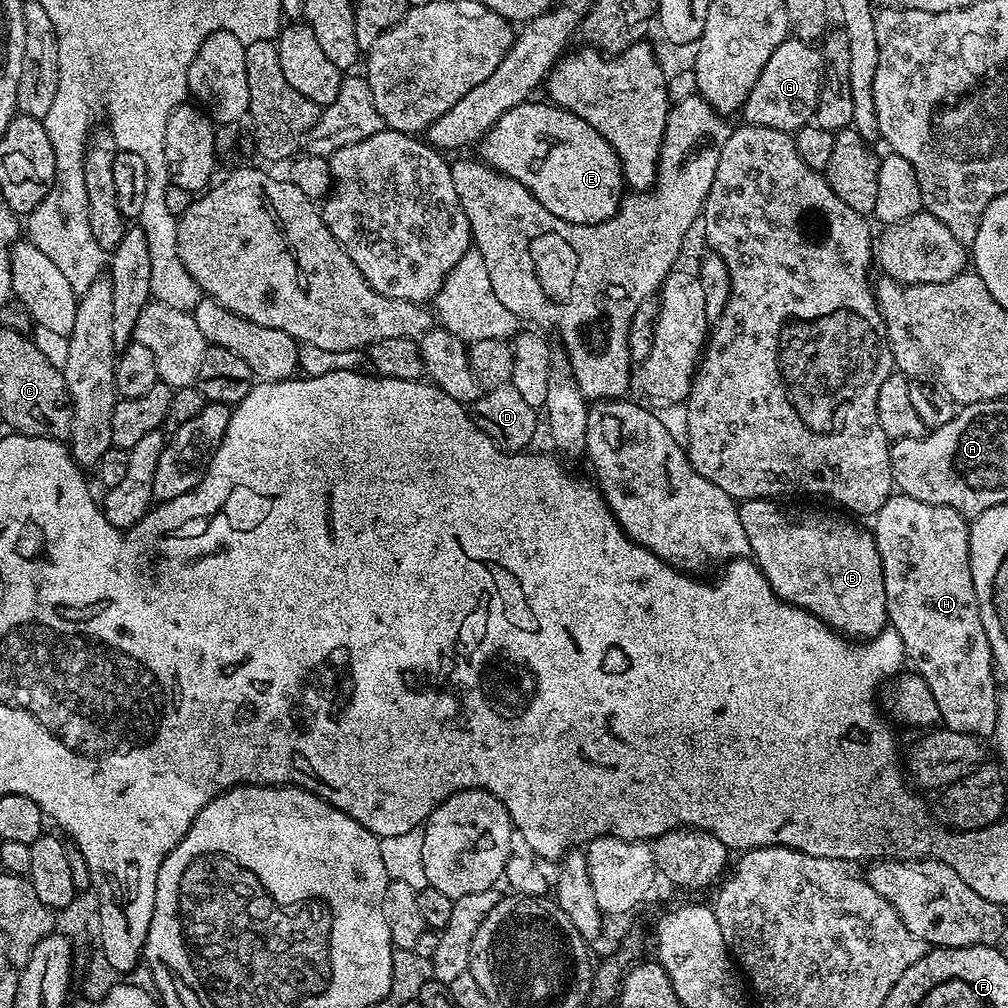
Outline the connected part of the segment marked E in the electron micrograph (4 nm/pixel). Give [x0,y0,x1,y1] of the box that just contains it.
[482,102,626,224]

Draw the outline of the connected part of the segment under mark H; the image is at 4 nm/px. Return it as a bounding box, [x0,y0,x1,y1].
[874,494,998,738]

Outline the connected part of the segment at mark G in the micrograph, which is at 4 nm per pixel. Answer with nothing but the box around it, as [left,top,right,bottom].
[746,46,826,134]

